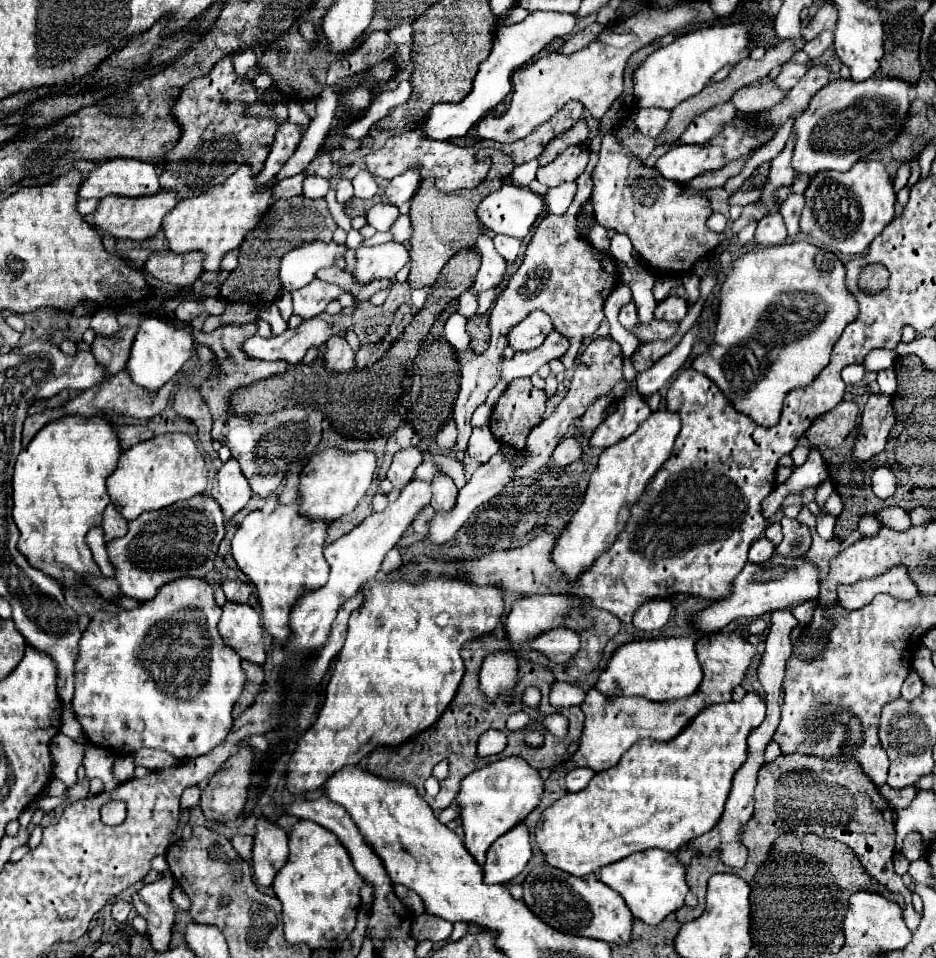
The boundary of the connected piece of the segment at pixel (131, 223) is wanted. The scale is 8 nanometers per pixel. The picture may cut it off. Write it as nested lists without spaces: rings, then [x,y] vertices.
[[[160,191],[158,195],[144,195],[140,199],[126,199],[126,197],[104,197],[98,205],[98,209],[94,211],[94,225],[104,229],[106,233],[114,235],[114,237],[124,237],[124,239],[148,239],[152,237],[156,231],[160,231],[162,227],[162,219],[164,215],[178,203],[178,195],[174,195],[174,191]]]

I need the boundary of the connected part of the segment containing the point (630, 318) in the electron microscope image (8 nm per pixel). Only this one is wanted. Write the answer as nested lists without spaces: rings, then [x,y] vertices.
[[[628,303],[626,307],[620,309],[620,323],[626,329],[634,329],[638,325],[638,315],[636,315],[636,307],[634,303]]]

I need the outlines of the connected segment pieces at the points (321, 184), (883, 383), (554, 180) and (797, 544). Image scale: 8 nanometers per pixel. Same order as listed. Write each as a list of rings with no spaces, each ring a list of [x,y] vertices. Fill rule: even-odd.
[[[306,177],[306,181],[304,181],[304,195],[306,197],[322,199],[328,191],[330,191],[330,183],[326,183],[326,179],[322,179],[322,177]]]
[[[884,369],[878,373],[878,387],[880,387],[880,393],[884,395],[892,395],[896,391],[896,373],[894,369]]]
[[[586,145],[570,147],[550,165],[544,165],[538,169],[538,181],[548,185],[550,189],[562,185],[564,181],[576,181],[578,175],[586,169],[588,157],[590,157],[590,151]]]
[[[782,519],[782,531],[784,531],[784,541],[776,547],[778,555],[788,555],[788,557],[802,557],[810,549],[810,531],[806,525],[798,523],[796,519]]]

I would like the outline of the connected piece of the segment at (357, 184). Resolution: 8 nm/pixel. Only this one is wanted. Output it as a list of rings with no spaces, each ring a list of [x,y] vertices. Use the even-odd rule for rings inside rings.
[[[361,171],[352,180],[354,196],[361,199],[373,199],[380,194],[375,178],[368,171]]]

